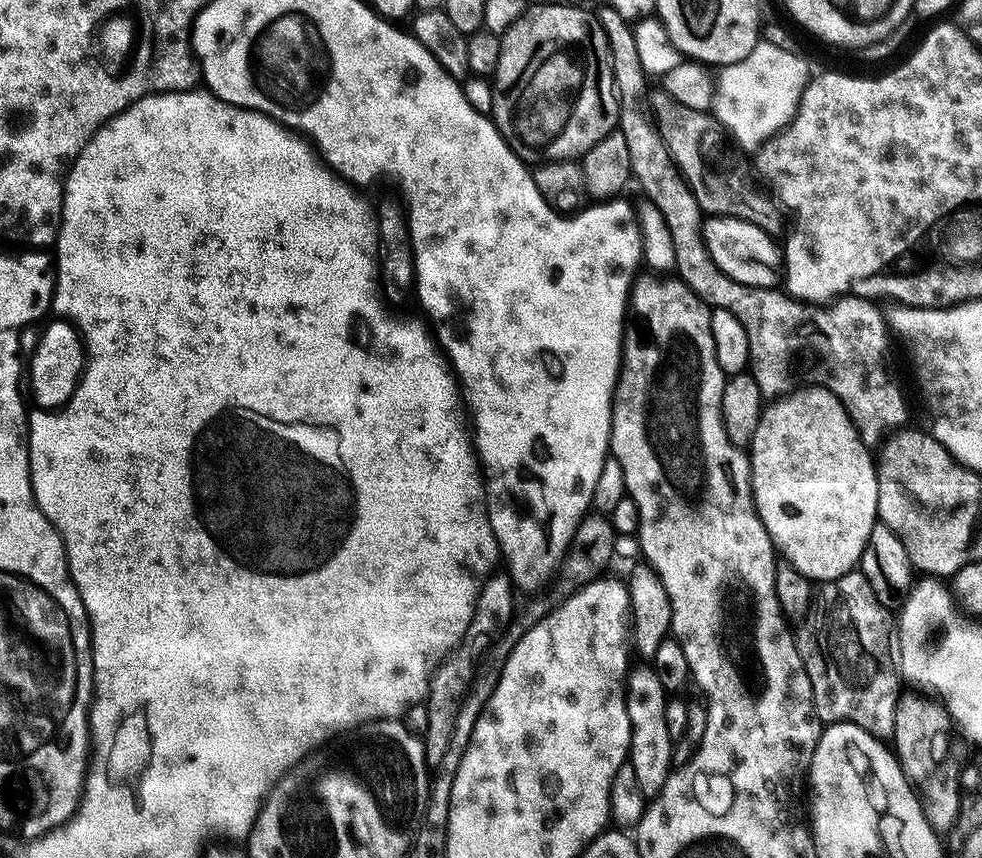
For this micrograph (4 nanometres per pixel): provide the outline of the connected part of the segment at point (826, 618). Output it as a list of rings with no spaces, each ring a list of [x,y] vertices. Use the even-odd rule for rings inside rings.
[[[858,570],[842,574],[837,580],[823,581],[813,591],[812,605],[799,621],[794,635],[798,654],[810,678],[816,717],[825,725],[853,724],[887,741],[894,734],[894,714],[902,695],[902,681],[894,659],[894,616],[878,602],[874,590],[870,590],[870,582]]]

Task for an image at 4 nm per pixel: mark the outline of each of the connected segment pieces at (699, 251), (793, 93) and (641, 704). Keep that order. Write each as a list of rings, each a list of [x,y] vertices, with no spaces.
[[[607,6],[601,7],[602,10],[598,12],[598,23],[601,32],[604,33],[604,43],[608,46],[608,58],[612,61],[612,81],[616,87],[616,98],[620,102],[620,119],[618,121],[618,131],[626,137],[628,149],[630,149],[630,166],[632,167],[632,180],[635,183],[640,183],[640,188],[645,192],[646,200],[658,208],[662,214],[663,221],[666,222],[666,227],[670,230],[671,241],[674,242],[674,255],[676,257],[676,267],[674,269],[675,275],[680,279],[688,289],[699,298],[703,304],[708,305],[709,308],[721,308],[722,310],[730,310],[730,314],[734,314],[734,318],[738,318],[738,322],[742,324],[742,330],[746,332],[746,342],[748,343],[748,368],[752,373],[754,382],[758,382],[758,390],[766,398],[779,398],[787,396],[788,393],[796,391],[798,388],[805,386],[815,386],[817,388],[825,388],[830,390],[830,394],[834,394],[841,402],[842,406],[848,412],[848,416],[852,419],[852,425],[856,428],[856,433],[860,436],[860,441],[869,446],[883,445],[886,440],[897,430],[903,429],[904,424],[908,420],[908,400],[904,397],[904,388],[900,385],[900,380],[896,377],[896,372],[892,369],[892,340],[888,321],[883,311],[879,312],[877,305],[870,300],[863,300],[861,297],[845,294],[829,303],[827,306],[819,304],[805,304],[803,300],[794,300],[791,296],[785,294],[783,291],[773,288],[751,288],[742,282],[734,282],[734,278],[730,278],[726,274],[722,274],[722,270],[718,270],[718,266],[714,266],[714,262],[710,258],[710,254],[704,246],[704,240],[700,237],[700,225],[702,223],[702,213],[700,210],[700,203],[694,198],[694,194],[688,189],[688,183],[684,180],[684,175],[681,174],[679,168],[672,161],[672,155],[668,152],[666,142],[660,136],[660,132],[656,129],[653,117],[650,115],[649,109],[646,107],[646,95],[648,92],[648,85],[646,86],[646,74],[642,70],[642,62],[638,59],[638,48],[634,46],[634,36],[632,34],[633,25],[629,21],[622,18],[622,14],[618,14],[618,10],[609,8]]]
[[[761,42],[754,46],[754,50],[750,50],[750,54],[746,54],[746,58],[733,64],[725,64],[719,69],[718,91],[711,111],[731,139],[733,136],[742,147],[755,150],[791,122],[810,79],[808,64],[802,57],[800,52],[790,53],[781,47]]]
[[[633,667],[628,674],[628,713],[632,723],[632,750],[630,762],[638,784],[642,786],[645,798],[655,798],[665,791],[668,784],[668,771],[672,768],[672,742],[674,735],[669,731],[666,722],[666,710],[669,697],[664,691],[655,667]]]

